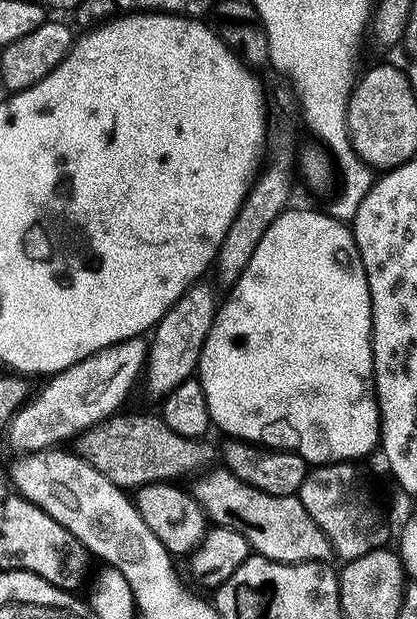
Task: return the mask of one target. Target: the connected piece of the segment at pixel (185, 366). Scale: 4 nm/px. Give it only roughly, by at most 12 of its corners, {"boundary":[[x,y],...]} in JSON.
{"boundary":[[192,285],[154,327],[144,373],[162,400],[197,373],[220,303]]}

